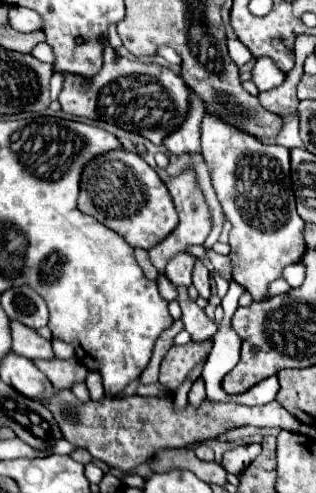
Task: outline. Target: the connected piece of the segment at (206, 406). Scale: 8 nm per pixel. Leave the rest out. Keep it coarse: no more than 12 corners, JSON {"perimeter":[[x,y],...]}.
{"perimeter":[[168,396],[80,402],[46,408],[62,436],[130,472],[162,448],[240,426],[298,432],[276,400],[186,404]]}

